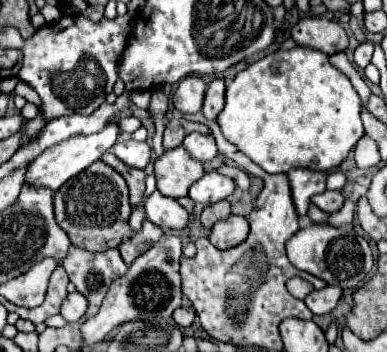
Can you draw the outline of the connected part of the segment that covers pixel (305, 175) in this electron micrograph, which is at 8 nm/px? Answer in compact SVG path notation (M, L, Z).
M291 170L287 174L289 178L289 186L291 186L291 198L295 202L295 210L297 210L297 216L305 216L307 214L307 208L311 204L311 198L315 194L321 194L325 192L325 180L327 180L327 174L323 172L315 172L315 170Z

